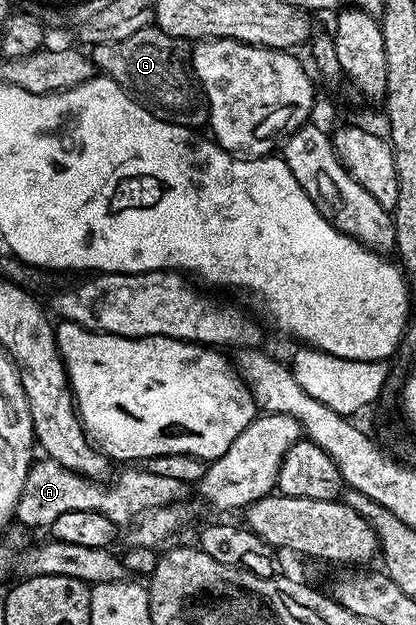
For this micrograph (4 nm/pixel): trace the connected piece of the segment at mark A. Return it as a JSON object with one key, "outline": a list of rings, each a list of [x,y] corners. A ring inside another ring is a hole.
{"outline":[[[49,457],[37,460],[29,466],[26,483],[23,485],[22,495],[19,497],[18,507],[16,508],[17,522],[28,529],[34,527],[49,528],[55,519],[69,511],[86,511],[94,510],[99,514],[104,514],[117,527],[131,526],[134,519],[140,517],[143,513],[153,510],[154,508],[167,508],[172,504],[185,497],[190,491],[189,486],[182,484],[178,479],[163,478],[162,475],[153,475],[142,467],[126,467],[114,481],[108,485],[106,483],[90,480],[80,473],[72,472],[68,468],[62,467],[61,464]]]}

